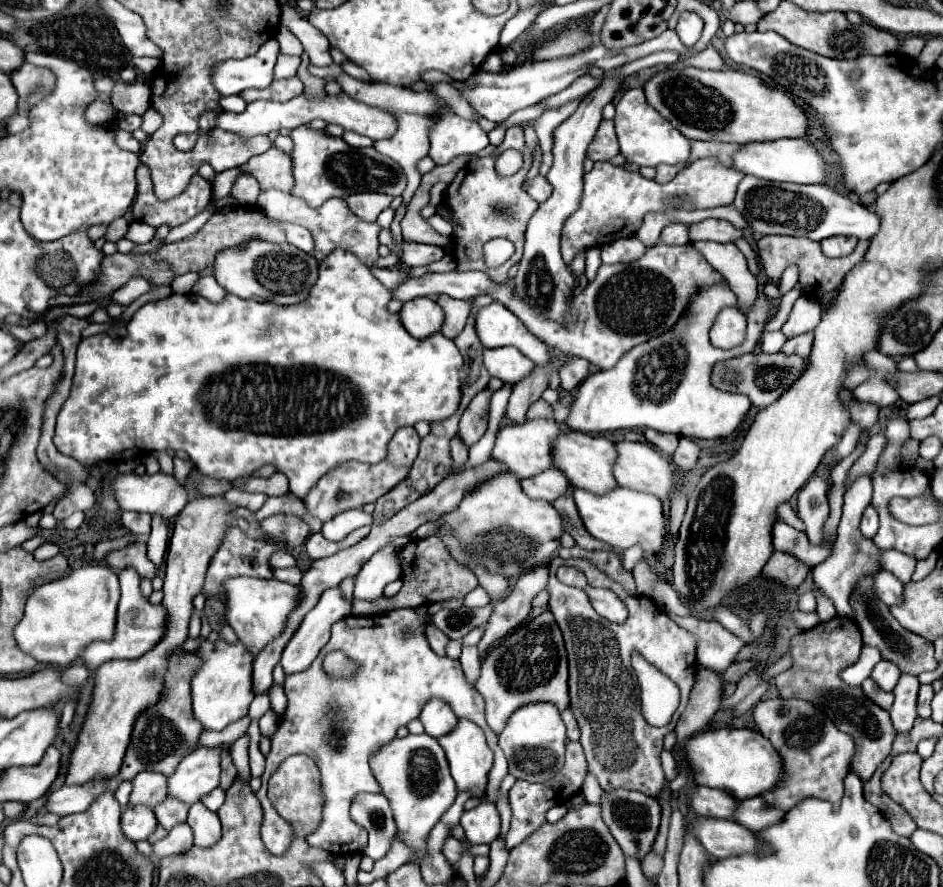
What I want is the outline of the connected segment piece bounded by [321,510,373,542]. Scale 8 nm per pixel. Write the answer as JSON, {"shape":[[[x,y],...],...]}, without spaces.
{"shape":[[[347,510],[347,512],[341,512],[337,516],[333,516],[331,520],[327,520],[323,524],[323,536],[327,540],[333,540],[333,542],[339,542],[343,540],[349,532],[353,532],[355,528],[359,526],[371,526],[373,524],[373,516],[363,512],[363,510]]]}

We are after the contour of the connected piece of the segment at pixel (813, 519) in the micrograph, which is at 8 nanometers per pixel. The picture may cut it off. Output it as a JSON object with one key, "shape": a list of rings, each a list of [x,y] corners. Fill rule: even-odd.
{"shape":[[[813,476],[801,490],[799,490],[799,518],[805,522],[805,534],[809,536],[809,540],[813,544],[821,544],[821,546],[829,546],[833,548],[833,544],[825,544],[823,542],[823,522],[827,520],[829,516],[829,502],[827,502],[827,480],[823,476]]]}

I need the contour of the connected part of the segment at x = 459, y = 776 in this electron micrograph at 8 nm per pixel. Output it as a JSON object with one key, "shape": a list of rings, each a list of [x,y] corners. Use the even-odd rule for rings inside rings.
{"shape":[[[459,718],[455,730],[441,736],[439,744],[447,754],[447,760],[449,760],[449,766],[451,766],[451,776],[457,782],[457,790],[459,792],[471,790],[473,796],[483,796],[485,786],[487,786],[487,774],[493,766],[493,752],[485,742],[483,730],[475,722],[471,722],[467,718]]]}

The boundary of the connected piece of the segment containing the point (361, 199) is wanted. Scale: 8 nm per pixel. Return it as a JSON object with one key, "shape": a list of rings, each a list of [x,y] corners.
{"shape":[[[369,192],[369,194],[351,194],[347,198],[349,208],[359,216],[365,218],[367,222],[377,220],[377,216],[389,208],[391,204],[391,196],[389,194],[379,194],[379,192]]]}

